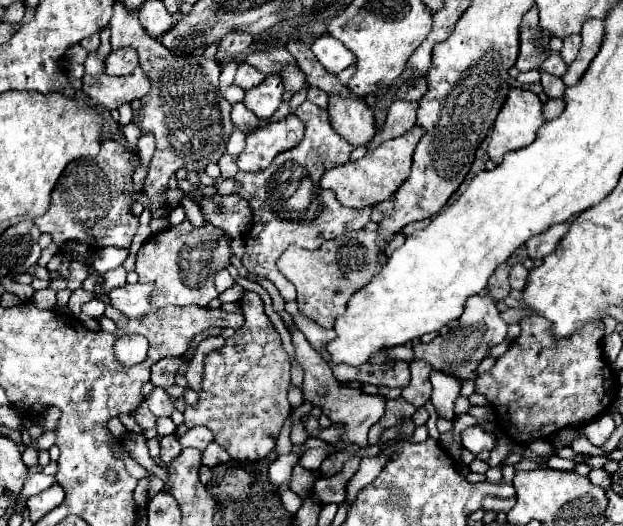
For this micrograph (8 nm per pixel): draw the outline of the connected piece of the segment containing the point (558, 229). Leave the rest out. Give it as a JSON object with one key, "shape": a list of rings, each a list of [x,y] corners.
{"shape":[[[555,224],[551,226],[549,230],[545,230],[543,234],[537,234],[533,238],[527,240],[527,252],[529,252],[529,258],[545,258],[547,254],[551,254],[559,240],[567,234],[569,230],[569,224]]]}

